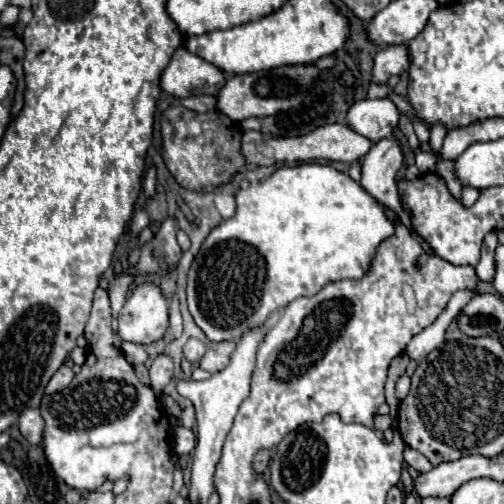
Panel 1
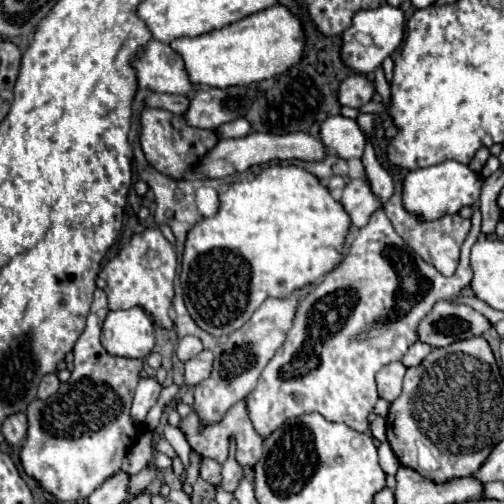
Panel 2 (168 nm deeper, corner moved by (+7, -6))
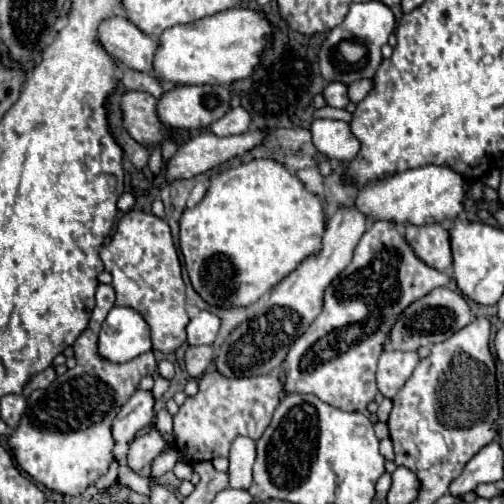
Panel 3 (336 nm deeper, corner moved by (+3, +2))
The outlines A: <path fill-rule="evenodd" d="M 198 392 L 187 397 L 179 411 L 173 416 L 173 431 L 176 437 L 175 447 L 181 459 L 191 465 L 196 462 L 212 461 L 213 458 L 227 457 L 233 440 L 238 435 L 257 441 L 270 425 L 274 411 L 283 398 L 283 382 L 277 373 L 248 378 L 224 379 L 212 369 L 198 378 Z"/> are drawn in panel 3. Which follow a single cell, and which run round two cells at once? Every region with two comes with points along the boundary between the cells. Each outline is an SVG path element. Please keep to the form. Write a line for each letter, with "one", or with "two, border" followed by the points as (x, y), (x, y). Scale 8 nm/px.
A: one

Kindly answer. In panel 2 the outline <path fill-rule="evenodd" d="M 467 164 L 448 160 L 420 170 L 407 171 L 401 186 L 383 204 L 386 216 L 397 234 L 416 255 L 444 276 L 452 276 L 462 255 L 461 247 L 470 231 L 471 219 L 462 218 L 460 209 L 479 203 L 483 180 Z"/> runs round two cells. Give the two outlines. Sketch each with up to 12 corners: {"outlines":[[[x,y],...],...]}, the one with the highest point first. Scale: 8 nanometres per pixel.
{"outlines":[[[454,160],[404,172],[404,210],[420,222],[479,203],[483,180]],[[400,190],[383,204],[416,255],[452,276],[470,231],[459,213],[419,221]]]}

